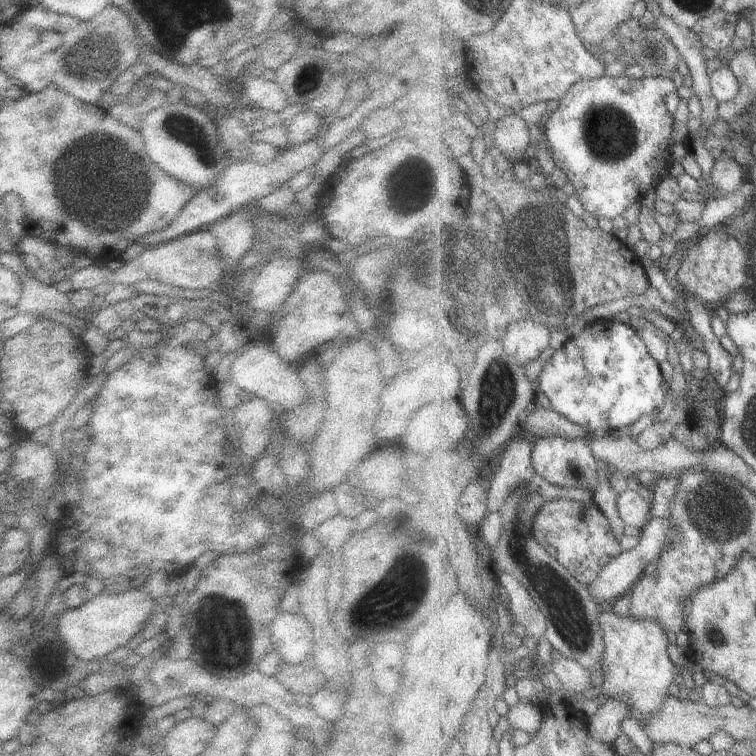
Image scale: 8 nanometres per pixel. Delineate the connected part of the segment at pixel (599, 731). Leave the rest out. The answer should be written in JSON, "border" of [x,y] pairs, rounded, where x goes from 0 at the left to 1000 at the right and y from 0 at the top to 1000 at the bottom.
{"border":[[[806,923],[803,930],[794,937],[791,944],[780,950],[780,971],[788,979],[811,984],[815,976],[820,976],[823,955],[836,946],[836,931],[828,926]]]}

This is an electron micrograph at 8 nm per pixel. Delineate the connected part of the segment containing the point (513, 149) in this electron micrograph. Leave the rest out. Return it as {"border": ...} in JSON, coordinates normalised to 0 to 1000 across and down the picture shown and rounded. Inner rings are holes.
{"border":[[[687,149],[663,156],[653,175],[653,190],[655,198],[683,216],[702,210],[705,183],[698,161]]]}

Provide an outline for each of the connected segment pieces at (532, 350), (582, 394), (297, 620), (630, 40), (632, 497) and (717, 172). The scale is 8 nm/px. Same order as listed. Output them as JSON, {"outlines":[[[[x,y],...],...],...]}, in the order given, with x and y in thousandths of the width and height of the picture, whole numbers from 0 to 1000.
{"outlines":[[[[709,422],[685,423],[672,434],[665,447],[668,462],[677,474],[696,484],[704,476],[712,476],[717,466],[730,458],[733,435]]],[[[802,418],[800,421],[791,421],[788,425],[783,425],[775,430],[770,430],[761,438],[761,442],[754,446],[754,450],[749,452],[745,459],[737,462],[734,468],[728,476],[722,478],[720,488],[716,492],[716,496],[712,499],[710,509],[712,515],[718,519],[729,530],[730,540],[738,542],[738,545],[751,550],[754,556],[758,556],[762,561],[772,563],[775,569],[804,569],[804,570],[816,570],[821,566],[828,566],[828,563],[835,563],[840,558],[844,558],[849,550],[854,548],[861,548],[865,542],[874,542],[881,532],[881,525],[884,517],[890,515],[888,513],[886,505],[878,500],[878,489],[876,489],[877,481],[870,479],[860,460],[857,460],[854,452],[847,447],[847,438],[841,437],[833,429],[825,429],[820,423],[812,422],[811,419]]],[[[373,810],[360,823],[360,852],[376,876],[394,878],[413,864],[413,828],[399,812]]],[[[833,24],[831,29],[823,32],[823,37],[815,42],[815,49],[821,60],[821,69],[831,77],[841,78],[851,89],[853,99],[876,101],[876,103],[885,103],[894,95],[899,74],[902,73],[893,56],[889,56],[888,48],[873,37],[873,33],[866,32],[864,37],[860,34],[849,34],[844,26]]],[[[831,647],[817,659],[817,677],[829,696],[851,700],[862,687],[862,660],[852,660],[844,649]]],[[[959,198],[943,200],[943,205],[946,221],[940,237],[944,246],[960,261],[974,257],[985,242],[984,222],[980,221],[979,214],[966,209]]]]}

